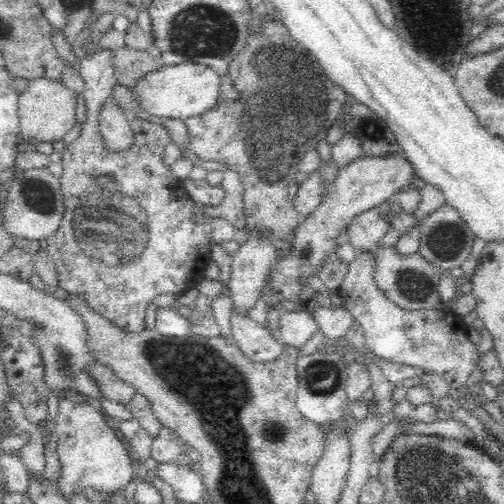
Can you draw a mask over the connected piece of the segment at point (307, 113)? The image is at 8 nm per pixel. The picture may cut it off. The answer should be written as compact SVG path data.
M262 20L262 34L256 38L248 38L244 50L230 62L226 76L230 84L240 92L240 100L232 102L220 98L204 114L184 118L184 124L190 132L190 148L194 156L200 158L200 162L220 162L226 166L226 170L230 168L238 172L244 182L248 230L266 230L266 234L270 234L276 240L284 240L288 246L288 242L294 236L294 228L300 220L298 210L288 200L288 184L294 182L298 162L304 158L304 154L316 150L318 144L324 142L324 136L334 126L346 92L326 76L322 66L312 54L306 52L306 48L296 44L296 40L290 36L288 28L280 20Z

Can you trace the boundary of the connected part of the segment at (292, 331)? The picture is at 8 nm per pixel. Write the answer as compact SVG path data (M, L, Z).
M298 308L296 312L282 312L280 318L280 342L286 348L300 350L312 336L316 336L320 328L316 326L312 314L306 308Z

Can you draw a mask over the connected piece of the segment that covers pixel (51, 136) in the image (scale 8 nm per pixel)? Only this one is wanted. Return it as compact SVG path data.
M34 78L30 86L18 94L18 120L20 120L20 142L24 144L56 144L76 124L76 98L78 94L64 86L60 80Z

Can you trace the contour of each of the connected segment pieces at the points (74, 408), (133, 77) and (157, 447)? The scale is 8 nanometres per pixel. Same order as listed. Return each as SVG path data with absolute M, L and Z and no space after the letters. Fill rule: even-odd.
M60 400L56 414L58 432L58 454L62 462L60 488L66 494L82 494L84 488L94 488L104 496L116 496L132 490L132 480L136 478L134 456L124 448L124 444L114 434L114 424L104 416L104 412L90 404L74 404L70 400Z
M134 48L114 50L114 78L128 90L136 90L140 80L156 72L162 64L150 56L150 52L138 52Z
M160 424L156 436L152 436L152 458L156 462L176 462L176 458L186 454L190 454L190 448L184 438L176 430Z

